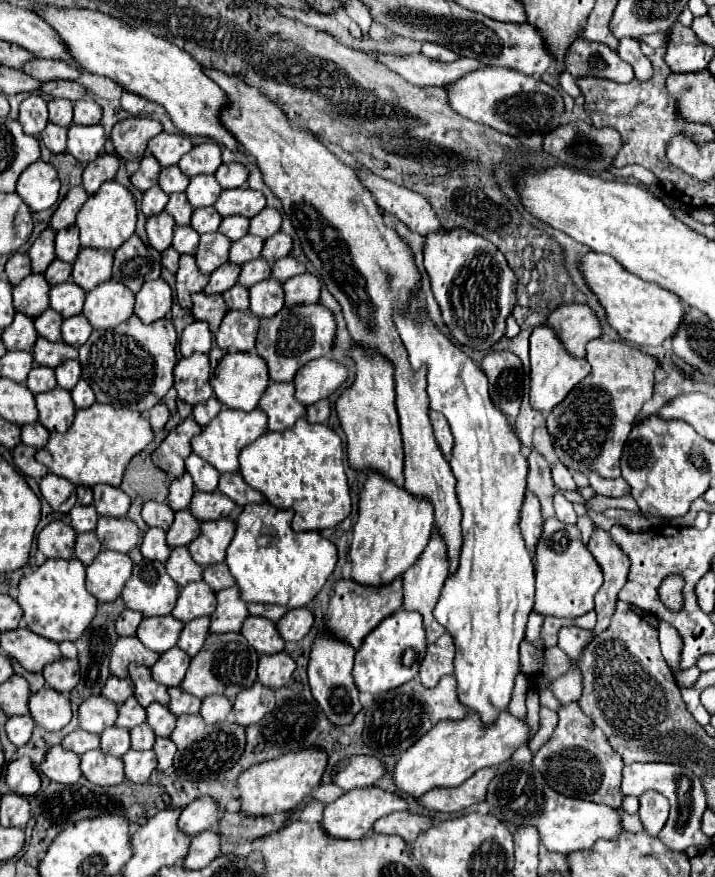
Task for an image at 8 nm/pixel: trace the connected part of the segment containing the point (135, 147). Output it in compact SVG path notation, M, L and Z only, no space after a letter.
M131 116L117 122L111 130L115 154L125 162L141 160L147 150L147 140L161 134L161 122L147 116Z

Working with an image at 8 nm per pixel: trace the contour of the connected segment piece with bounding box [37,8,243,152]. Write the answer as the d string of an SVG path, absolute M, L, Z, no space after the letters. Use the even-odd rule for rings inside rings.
M39 8L43 20L47 20L71 48L79 66L91 74L107 76L121 84L125 90L135 92L155 104L161 104L171 116L175 128L187 136L207 136L231 152L243 152L243 146L221 124L221 110L227 106L227 94L211 82L201 64L187 52L169 44L167 40L151 34L145 28L133 28L123 20L111 18L103 12L85 8Z

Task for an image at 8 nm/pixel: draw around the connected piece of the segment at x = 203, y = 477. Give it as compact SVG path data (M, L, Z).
M191 454L187 460L185 460L185 468L187 472L191 474L193 478L193 484L197 490L201 492L215 492L217 490L217 484L219 484L219 472L207 464L205 460L201 460L199 456Z

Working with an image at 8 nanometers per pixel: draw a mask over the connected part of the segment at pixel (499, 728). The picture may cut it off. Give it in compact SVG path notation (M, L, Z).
M509 710L499 712L493 724L483 724L475 712L457 722L443 720L399 756L393 780L401 792L411 796L423 796L435 786L459 786L477 770L485 766L499 766L509 760L511 754L529 740L529 734L531 726L527 724L527 718L517 718Z

